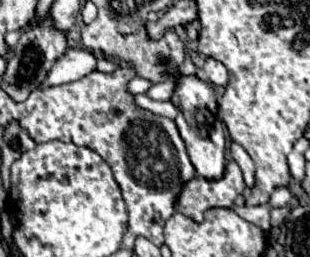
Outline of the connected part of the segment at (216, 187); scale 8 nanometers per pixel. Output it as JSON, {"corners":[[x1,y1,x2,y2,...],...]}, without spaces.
{"corners":[[229,159,221,179,207,181,203,177,193,177,187,181,177,197,177,211,199,221,203,211,211,207,233,207,235,199,243,195,245,181,239,165]]}

